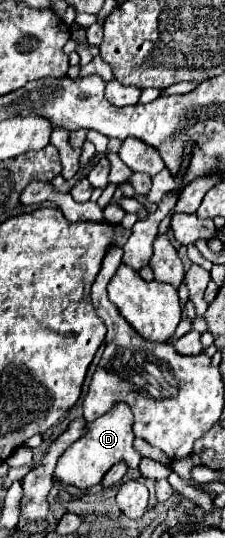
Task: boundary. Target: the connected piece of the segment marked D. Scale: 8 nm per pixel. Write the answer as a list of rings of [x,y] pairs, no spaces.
[[[118,406],[118,410],[112,410],[110,414],[104,414],[102,418],[94,420],[88,428],[88,434],[84,434],[78,442],[74,442],[74,446],[70,446],[70,450],[66,450],[66,454],[62,454],[56,464],[54,478],[64,486],[86,490],[98,484],[104,474],[122,460],[128,462],[130,468],[138,468],[142,456],[132,448],[132,442],[134,434],[130,430],[130,410],[126,410],[126,406]]]

